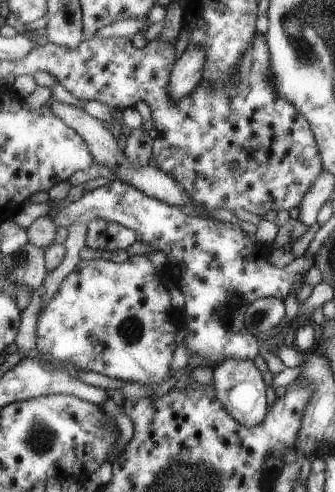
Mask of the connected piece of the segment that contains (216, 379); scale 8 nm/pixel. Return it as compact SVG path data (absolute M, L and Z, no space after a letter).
M227 358L223 360L219 366L213 370L213 390L215 390L215 398L219 400L219 404L238 424L250 428L259 424L263 420L263 416L267 413L267 404L265 399L266 386L263 382L261 374L253 365L252 360L241 360L241 358Z

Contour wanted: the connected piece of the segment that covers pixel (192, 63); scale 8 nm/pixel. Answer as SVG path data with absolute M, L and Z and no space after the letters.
M188 46L183 54L176 58L171 72L169 72L169 84L167 94L177 104L183 96L191 93L191 90L201 81L203 71L203 50L197 46Z

